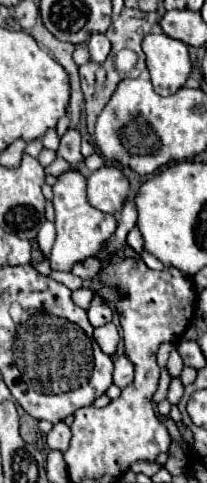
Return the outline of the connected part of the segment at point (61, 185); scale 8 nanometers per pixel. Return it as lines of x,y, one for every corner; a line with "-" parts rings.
68,170
58,176
54,184
54,210
56,210
56,242
50,252
48,264
52,270
70,272
74,264
84,262
86,258
100,254
102,244
108,242
116,230
116,220
110,214
104,214
88,204
86,200
86,178
80,170

